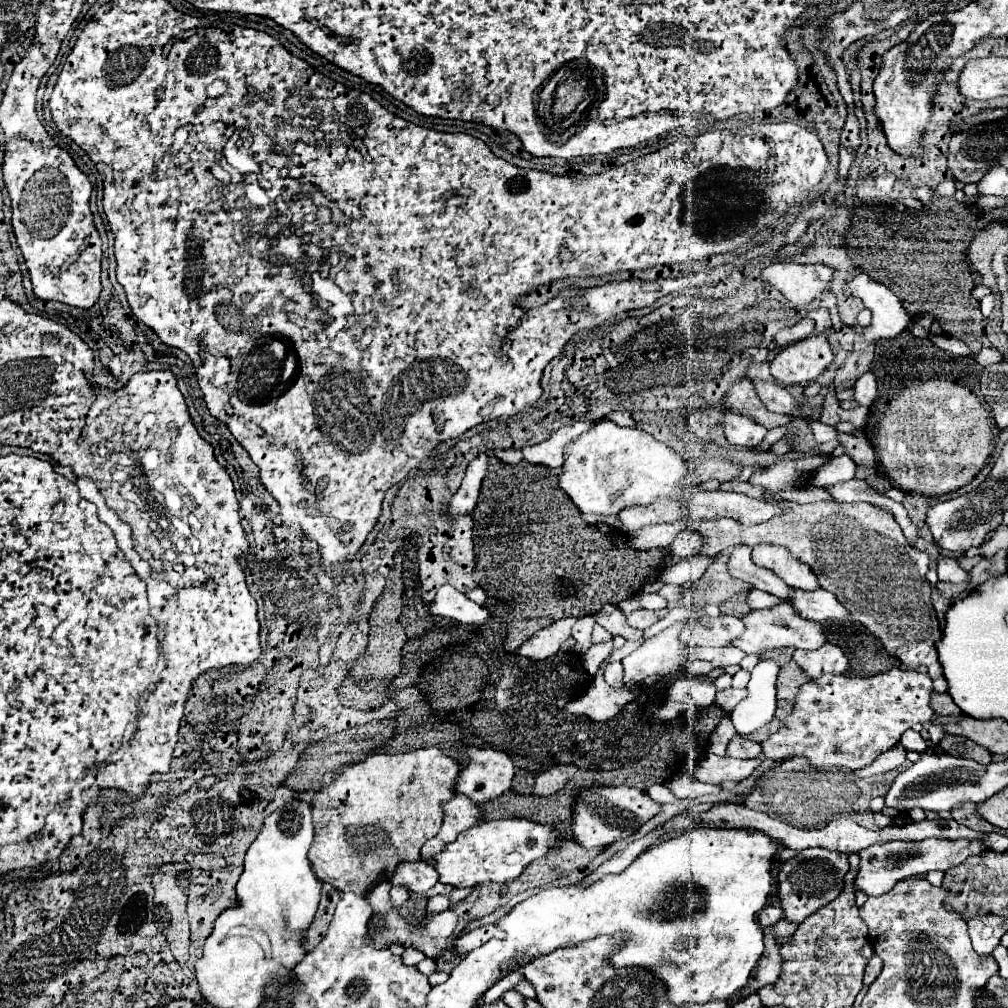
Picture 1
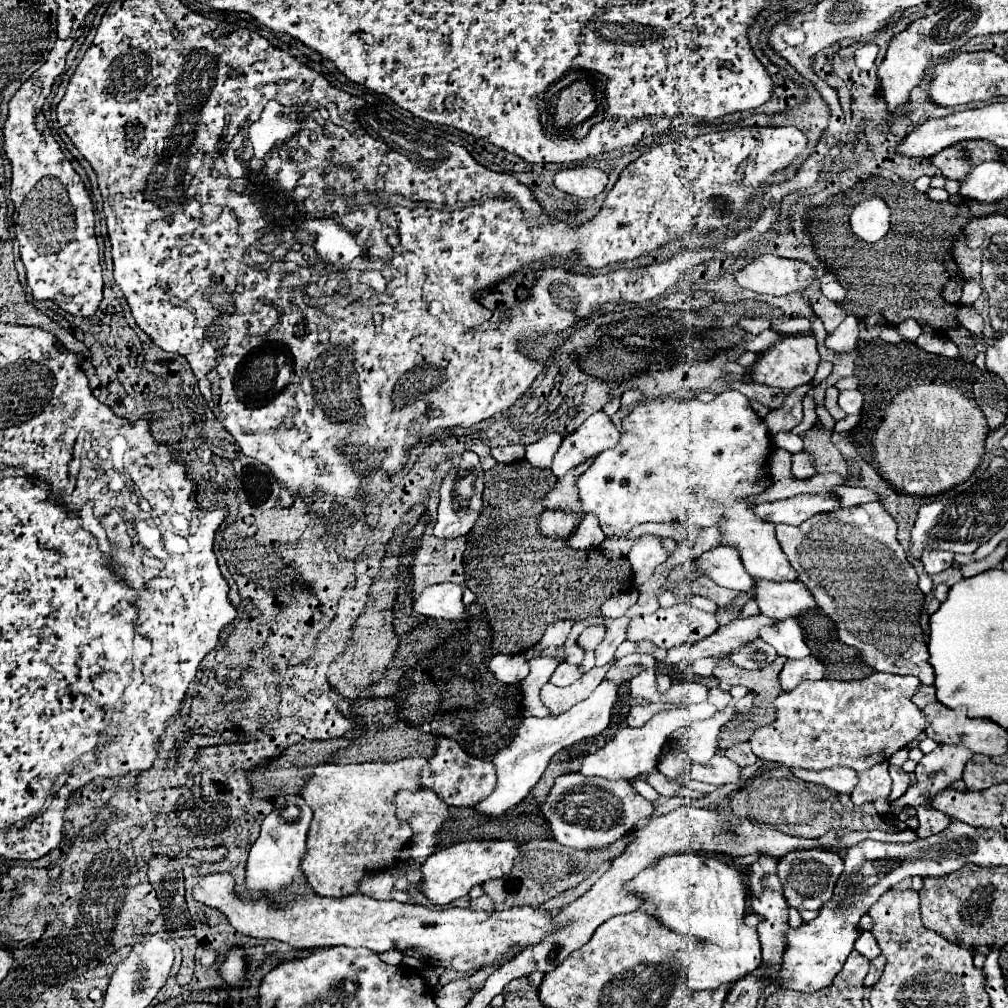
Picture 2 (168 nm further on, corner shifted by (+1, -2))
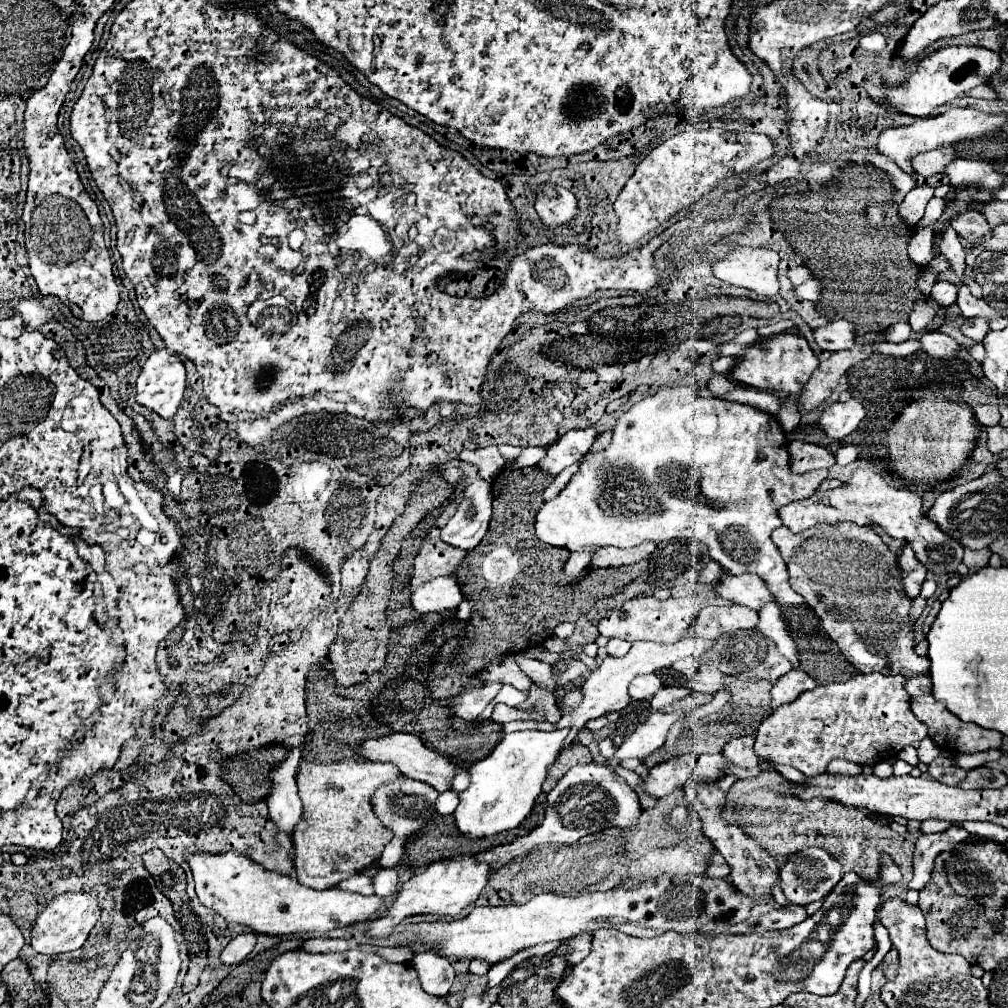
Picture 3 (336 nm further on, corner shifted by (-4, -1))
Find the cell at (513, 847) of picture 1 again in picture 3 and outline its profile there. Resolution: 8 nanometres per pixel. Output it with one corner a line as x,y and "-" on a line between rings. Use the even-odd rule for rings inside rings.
463,857
459,861
435,861
427,867
427,871
411,877
405,881
391,903
391,907
375,921
369,923
367,935
369,937
389,937
391,931
403,923
405,917
411,915
439,915
439,917
455,917
467,905
475,903
483,887
487,885
491,867
487,863
477,863
473,857

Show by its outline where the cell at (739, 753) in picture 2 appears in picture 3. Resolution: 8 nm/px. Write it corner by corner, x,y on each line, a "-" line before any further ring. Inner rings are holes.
753,737
731,739
723,747
723,753
727,759
731,759
739,767
757,767
759,765
759,757
753,751

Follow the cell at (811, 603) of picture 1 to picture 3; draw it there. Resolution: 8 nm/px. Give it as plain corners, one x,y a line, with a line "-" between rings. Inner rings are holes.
723,573
723,581
719,581
713,587
713,591
721,599
751,607
755,611
761,609
765,603
775,601
775,597
769,593
765,583
753,573
743,573
743,575

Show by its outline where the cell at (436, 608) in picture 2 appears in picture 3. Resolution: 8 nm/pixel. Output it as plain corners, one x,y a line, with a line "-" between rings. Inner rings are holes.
453,575
437,577
437,579
425,583
423,587
419,587
411,595
411,605
419,613
457,609
461,601
463,601
463,593

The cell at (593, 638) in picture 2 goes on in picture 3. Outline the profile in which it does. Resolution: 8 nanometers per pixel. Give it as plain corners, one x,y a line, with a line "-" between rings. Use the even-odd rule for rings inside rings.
637,595
629,601
623,601
619,609
609,609
603,619
599,621
599,633
605,637
619,637
625,641
655,641
655,643
675,643
685,637
687,625
697,617
699,605
691,599
665,599
659,601
649,595

